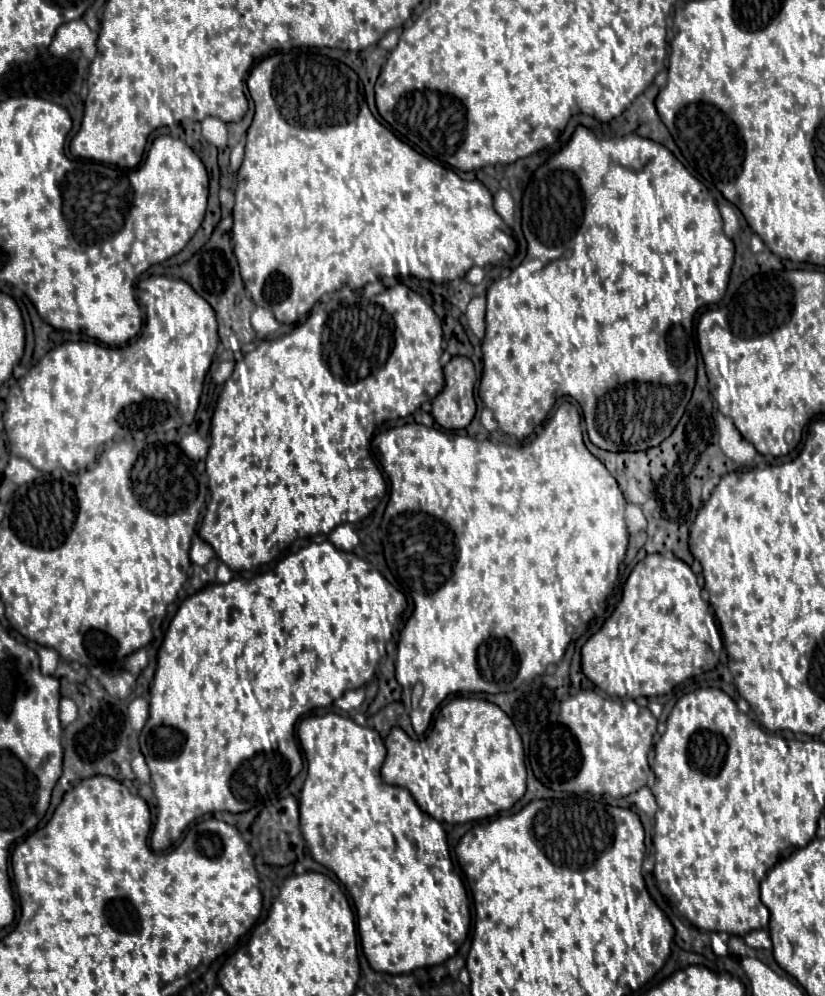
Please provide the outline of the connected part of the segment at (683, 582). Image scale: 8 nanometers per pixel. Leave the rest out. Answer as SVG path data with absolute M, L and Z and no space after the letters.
M646 555L628 575L622 599L604 625L582 645L582 671L610 697L652 697L719 663L723 642L700 595L696 574L680 559Z

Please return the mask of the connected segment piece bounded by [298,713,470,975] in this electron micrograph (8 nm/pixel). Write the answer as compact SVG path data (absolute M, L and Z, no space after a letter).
M326 713L302 719L298 739L308 761L308 775L300 793L302 835L312 857L334 871L348 889L356 907L362 951L370 967L390 975L404 975L418 967L440 965L450 959L464 943L470 927L466 889L454 871L442 825L414 803L410 791L380 779L386 747L378 731L362 727L350 717Z

